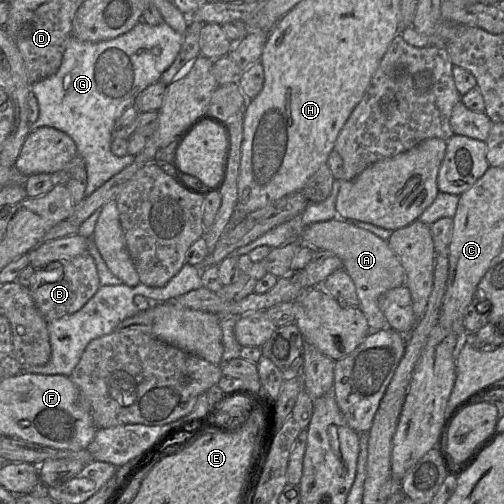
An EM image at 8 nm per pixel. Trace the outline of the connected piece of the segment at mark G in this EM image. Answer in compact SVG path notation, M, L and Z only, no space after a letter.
M140 21L137 23L130 31L114 38L111 40L100 41L100 42L85 42L78 40L75 37L71 37L69 40L65 52L63 54L61 65L58 71L43 80L40 80L30 86L30 92L37 98L39 106L39 116L38 119L30 124L30 132L35 131L41 127L47 126L60 130L70 136L76 144L77 153L80 155L86 163L87 169L87 187L85 189L85 197L94 193L99 187L101 187L110 178L121 172L125 167L130 165L134 160L136 155L126 155L124 157L118 157L114 155L111 151L112 143L112 131L117 119L124 113L124 111L134 105L136 97L145 90L149 85L157 83L160 81L162 74L172 65L178 56L182 43L184 40L184 35L173 30L166 22L158 26L151 26L145 22Z

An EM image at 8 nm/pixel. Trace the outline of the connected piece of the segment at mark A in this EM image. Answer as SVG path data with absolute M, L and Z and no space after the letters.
M332 219L306 226L301 233L300 243L315 250L329 250L336 254L355 284L360 301L359 308L364 313L370 330L390 328L379 307L378 299L385 291L405 285L406 275L388 241L363 228Z

